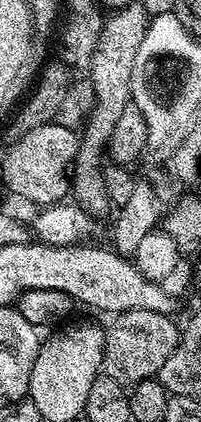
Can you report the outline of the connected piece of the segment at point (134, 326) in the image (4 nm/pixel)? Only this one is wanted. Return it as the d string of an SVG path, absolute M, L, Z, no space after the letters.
M122 310L121 313L114 315L110 319L111 323L106 324L104 329L102 373L117 380L117 384L128 388L136 386L141 380L149 380L158 376L161 372L161 364L165 364L165 360L169 360L169 356L173 356L179 343L181 330L178 325L175 327L175 320L172 315L148 310Z

